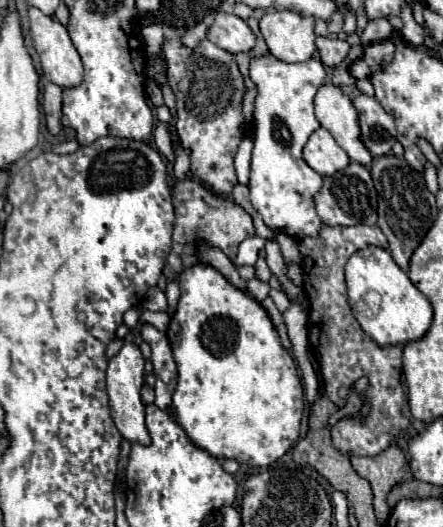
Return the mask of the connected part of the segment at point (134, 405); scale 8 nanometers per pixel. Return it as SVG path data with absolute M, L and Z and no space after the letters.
M125 341L123 349L109 359L109 367L107 367L107 393L109 393L109 407L111 407L111 417L115 421L115 427L119 429L119 433L123 435L123 439L127 439L129 443L141 443L141 445L149 445L151 437L149 431L145 427L145 405L141 401L141 387L143 387L143 355L139 351L137 345L133 345L131 341Z

